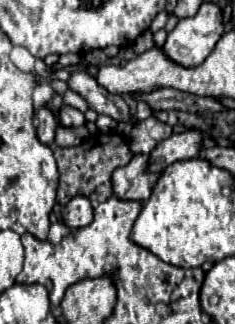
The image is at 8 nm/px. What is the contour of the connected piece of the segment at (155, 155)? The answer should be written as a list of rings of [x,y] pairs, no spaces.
[[[185,130],[181,134],[171,134],[169,138],[161,140],[157,148],[151,152],[149,168],[153,172],[163,172],[169,164],[179,160],[195,158],[203,150],[203,136],[195,130]]]

